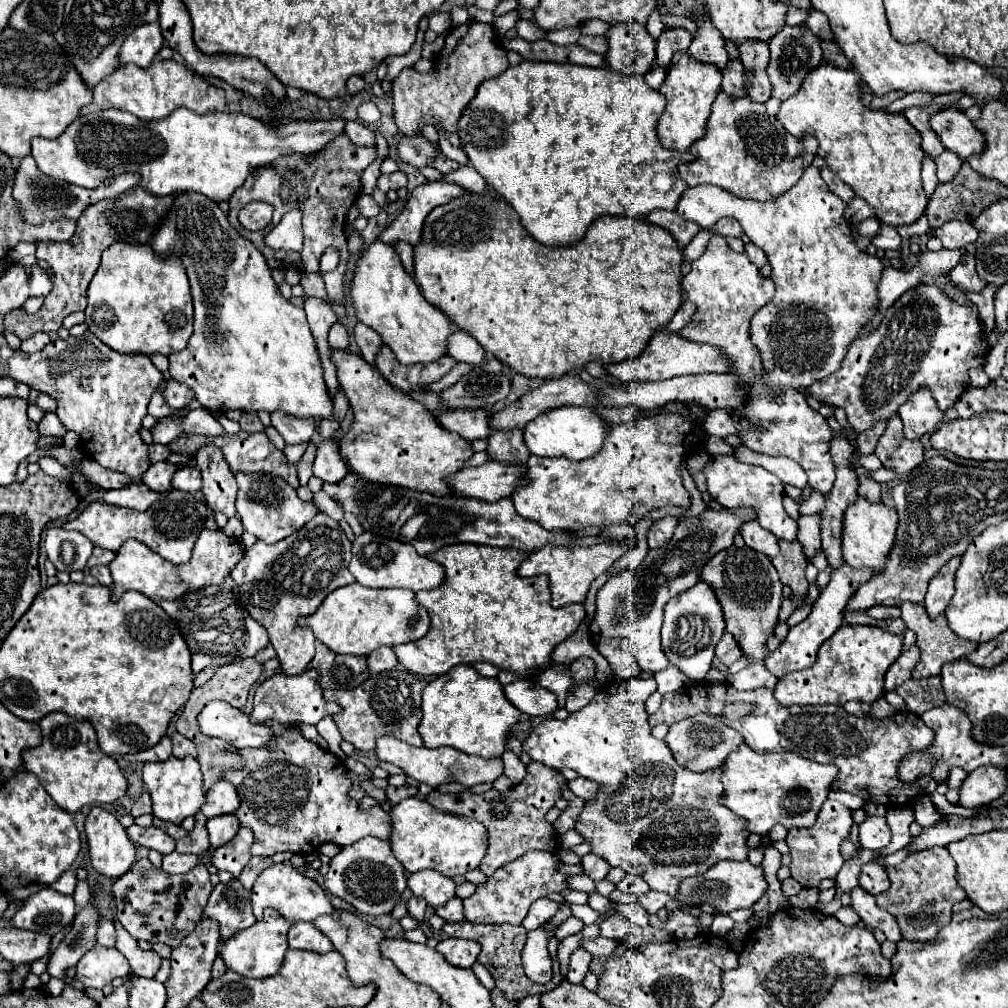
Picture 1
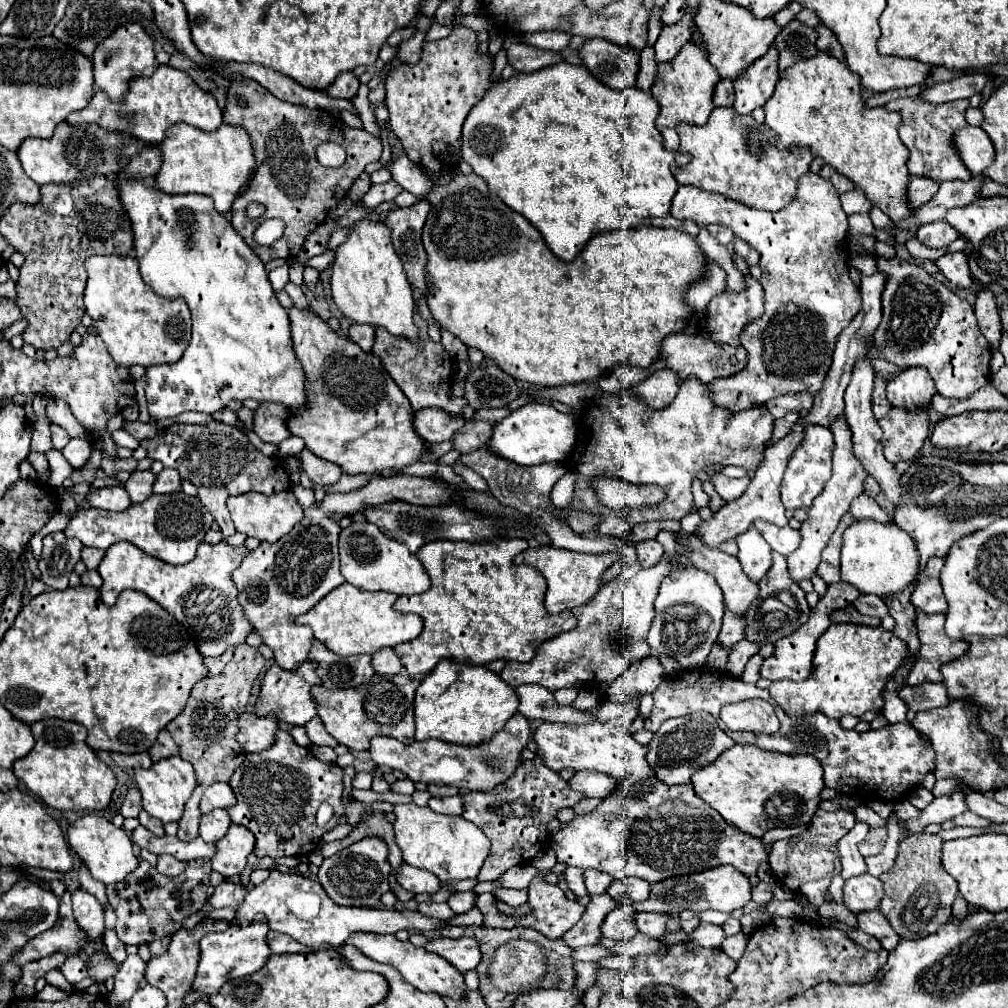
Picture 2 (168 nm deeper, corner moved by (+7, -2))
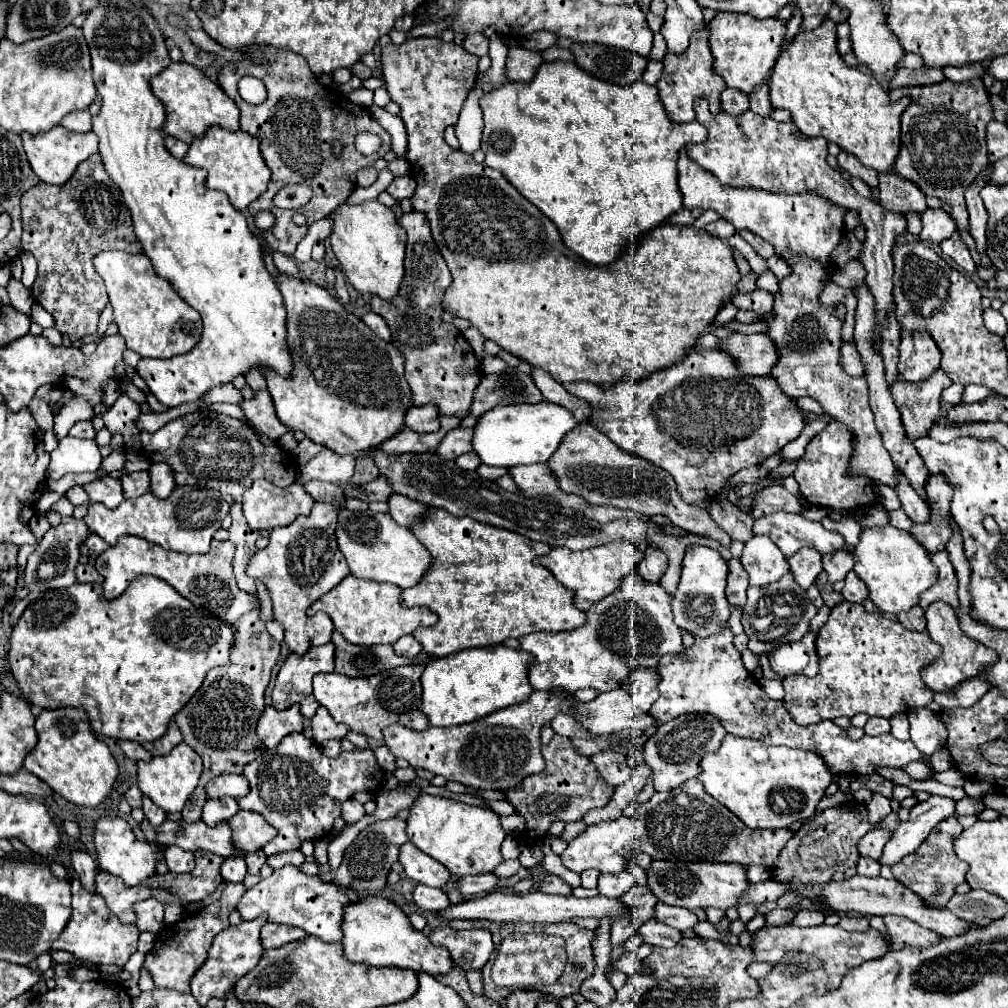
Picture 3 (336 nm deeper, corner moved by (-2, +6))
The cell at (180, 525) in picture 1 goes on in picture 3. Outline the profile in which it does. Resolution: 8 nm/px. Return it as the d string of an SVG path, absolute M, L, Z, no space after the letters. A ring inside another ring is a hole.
M182 485L172 491L168 499L158 499L154 493L146 493L138 499L126 499L120 507L108 509L100 503L90 503L84 523L90 533L102 537L108 545L116 545L120 535L140 535L142 539L156 543L176 553L208 553L210 541L220 529L220 519L228 515L230 505L214 489Z

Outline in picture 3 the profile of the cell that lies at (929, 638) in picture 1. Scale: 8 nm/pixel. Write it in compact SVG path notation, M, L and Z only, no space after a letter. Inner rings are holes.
M934 601L928 609L926 609L926 625L928 625L928 633L932 637L934 643L938 643L942 647L942 655L928 667L924 667L920 671L922 681L932 689L932 691L950 691L954 689L958 683L976 677L988 663L994 663L998 659L998 655L984 647L982 643L976 643L974 639L970 639L960 627L958 627L958 617L956 611L944 603L944 601Z

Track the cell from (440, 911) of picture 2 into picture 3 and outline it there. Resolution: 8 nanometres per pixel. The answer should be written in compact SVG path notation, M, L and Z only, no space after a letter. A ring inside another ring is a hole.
M418 885L414 889L414 903L422 911L440 911L440 909L446 909L450 905L450 899L448 899L444 889L436 889L436 887L428 887L428 885Z

